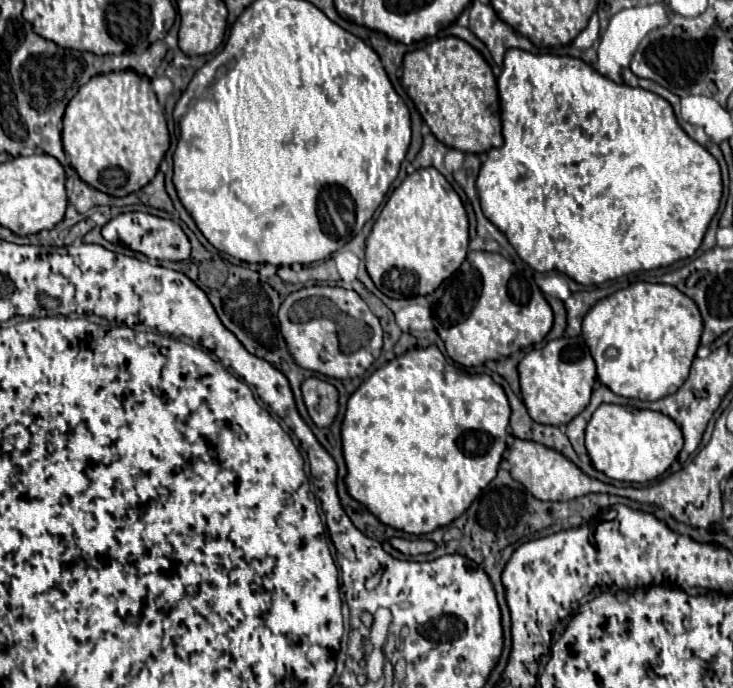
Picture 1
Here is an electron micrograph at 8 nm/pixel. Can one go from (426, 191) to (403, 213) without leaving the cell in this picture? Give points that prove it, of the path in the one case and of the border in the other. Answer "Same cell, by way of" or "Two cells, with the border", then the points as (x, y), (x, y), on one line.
Same cell, by way of (412, 201)

